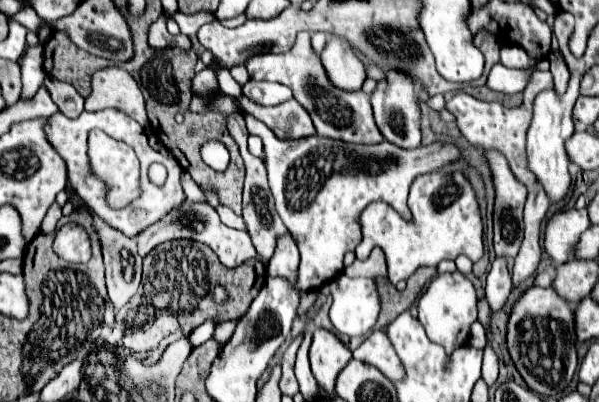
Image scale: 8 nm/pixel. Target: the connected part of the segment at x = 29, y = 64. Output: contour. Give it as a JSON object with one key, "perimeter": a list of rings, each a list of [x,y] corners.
{"perimeter":[[[27,47],[25,55],[21,57],[21,99],[29,99],[37,93],[37,89],[43,85],[43,79],[47,77],[43,69],[43,47]]]}

